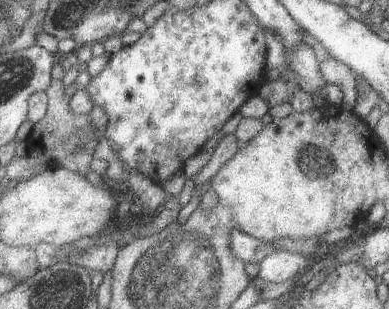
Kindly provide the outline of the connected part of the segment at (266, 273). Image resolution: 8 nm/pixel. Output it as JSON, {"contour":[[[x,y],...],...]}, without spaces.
{"contour":[[[280,250],[264,257],[259,263],[258,278],[261,283],[272,281],[275,283],[285,282],[287,279],[296,277],[304,269],[310,269],[311,256],[293,251]]]}

